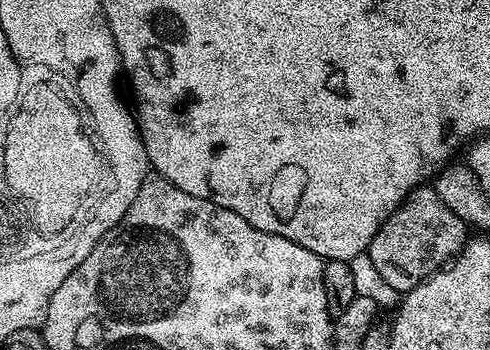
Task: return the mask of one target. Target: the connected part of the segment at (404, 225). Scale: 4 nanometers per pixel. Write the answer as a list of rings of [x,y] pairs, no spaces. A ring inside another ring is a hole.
[[[423,184],[406,197],[388,220],[384,220],[376,236],[372,236],[368,253],[384,281],[392,284],[394,290],[405,292],[419,286],[429,274],[442,269],[462,251],[467,241],[466,222],[460,220],[460,216],[456,216],[440,196],[436,196],[433,185]]]

